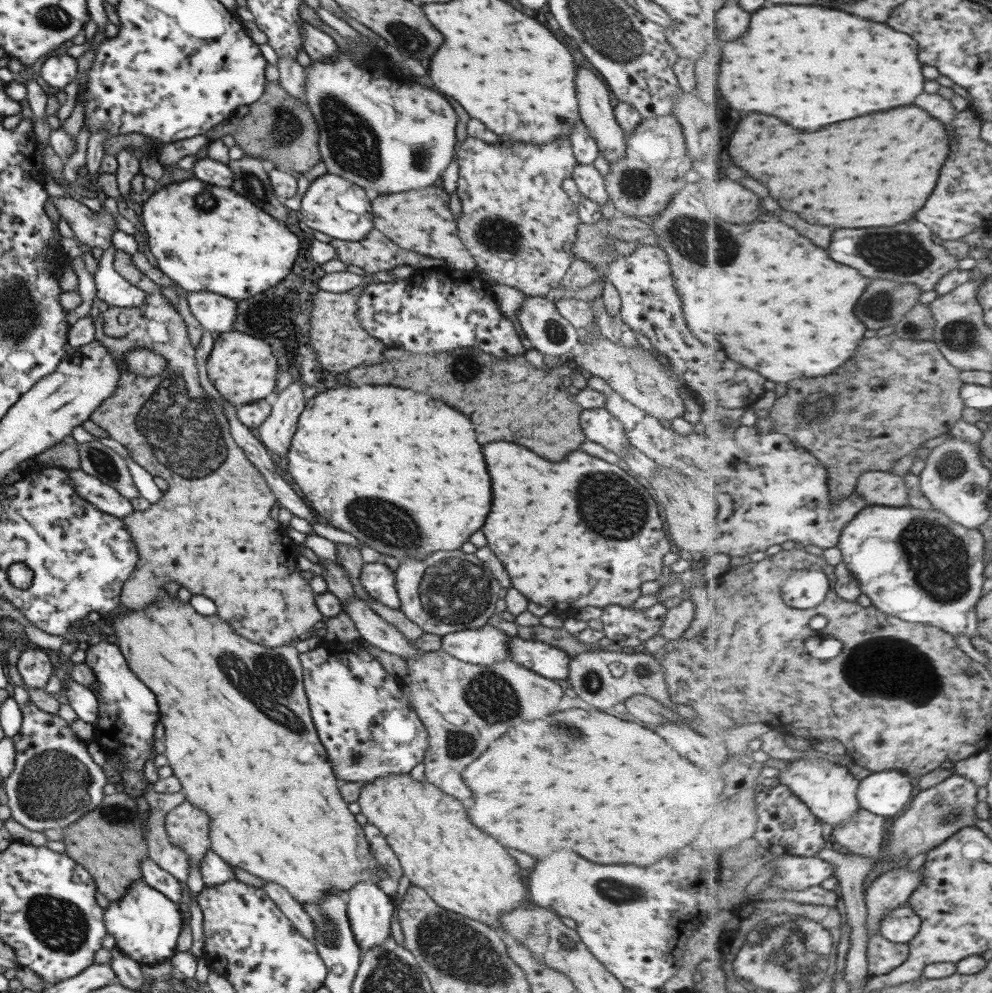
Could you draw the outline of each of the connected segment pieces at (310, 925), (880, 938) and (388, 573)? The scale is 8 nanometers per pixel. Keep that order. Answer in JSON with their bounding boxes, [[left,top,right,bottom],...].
[[263,882,316,942],[869,932,911,976],[360,563,400,609]]

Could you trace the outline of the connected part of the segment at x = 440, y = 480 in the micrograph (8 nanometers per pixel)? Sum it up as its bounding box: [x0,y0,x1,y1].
[287,386,492,561]

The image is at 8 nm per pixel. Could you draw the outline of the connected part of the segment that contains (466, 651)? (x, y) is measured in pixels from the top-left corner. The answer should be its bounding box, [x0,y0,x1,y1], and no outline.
[441,625,510,666]

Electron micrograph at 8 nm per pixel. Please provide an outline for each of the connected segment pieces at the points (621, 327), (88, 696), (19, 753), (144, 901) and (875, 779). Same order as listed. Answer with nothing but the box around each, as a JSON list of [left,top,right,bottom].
[[589,297,643,345],[66,678,100,727],[3,684,108,832],[103,879,183,968],[859,770,918,821]]

